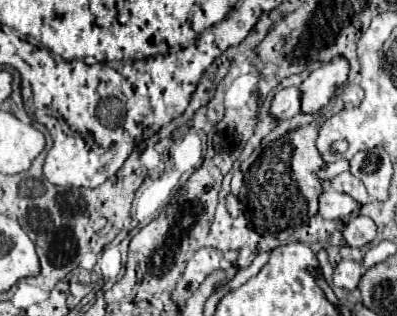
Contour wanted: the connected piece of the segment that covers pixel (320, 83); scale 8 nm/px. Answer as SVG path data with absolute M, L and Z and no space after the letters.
M335 57L319 69L311 71L309 77L299 85L301 91L301 113L317 113L329 103L337 87L347 81L349 65L345 57Z

